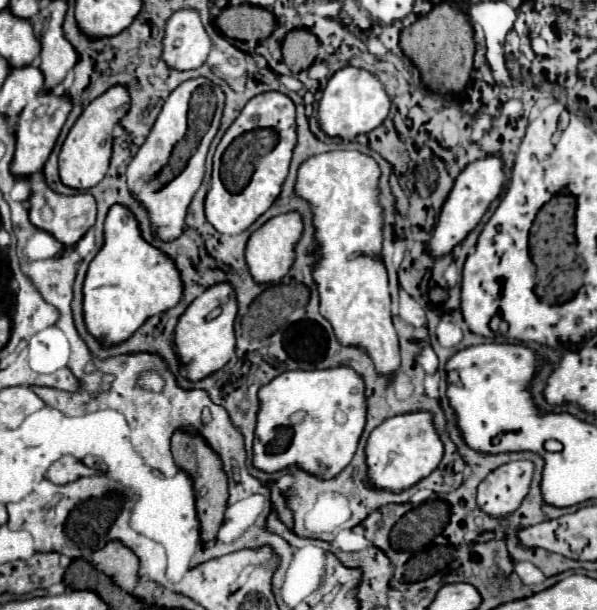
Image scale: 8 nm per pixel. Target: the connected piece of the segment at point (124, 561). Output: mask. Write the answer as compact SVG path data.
M109 542L103 550L93 552L89 564L105 576L109 576L115 586L119 586L127 594L133 594L137 586L139 560L129 548L125 548L119 542Z

